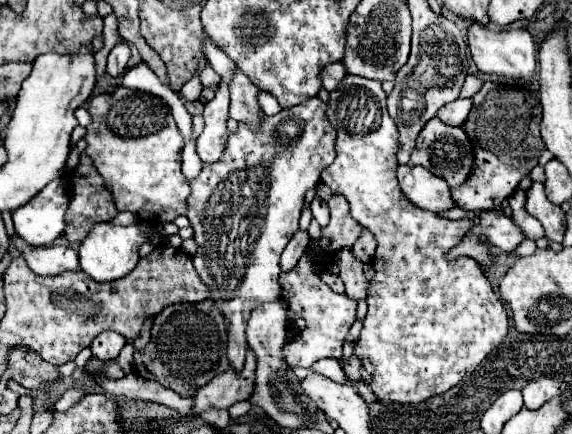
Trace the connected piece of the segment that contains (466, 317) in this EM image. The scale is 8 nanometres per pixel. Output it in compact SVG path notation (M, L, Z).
M347 74L339 82L339 88L329 92L325 114L331 126L337 130L337 158L329 168L321 172L321 182L327 184L333 194L343 194L347 198L351 204L351 216L377 240L377 252L373 256L375 276L367 288L369 310L353 356L363 364L373 366L373 374L367 386L381 402L417 404L433 394L447 392L459 384L463 376L471 374L477 364L505 340L509 316L503 302L493 292L491 282L483 276L475 260L465 256L457 262L447 262L443 258L449 248L457 246L463 240L467 230L473 226L473 220L441 218L433 212L409 204L409 200L403 196L395 176L399 166L399 132L387 112L387 94L383 92L381 82Z

